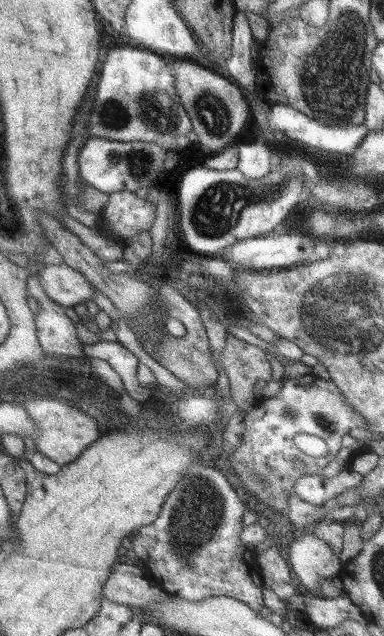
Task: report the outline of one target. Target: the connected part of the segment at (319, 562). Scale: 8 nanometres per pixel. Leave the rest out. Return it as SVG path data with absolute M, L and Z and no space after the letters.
M311 531L303 533L302 536L296 535L292 545L289 545L287 553L287 561L292 567L292 570L297 574L299 580L305 587L305 597L320 597L319 583L323 579L335 578L343 567L340 561L340 555L334 553L332 548L321 539L318 539Z

